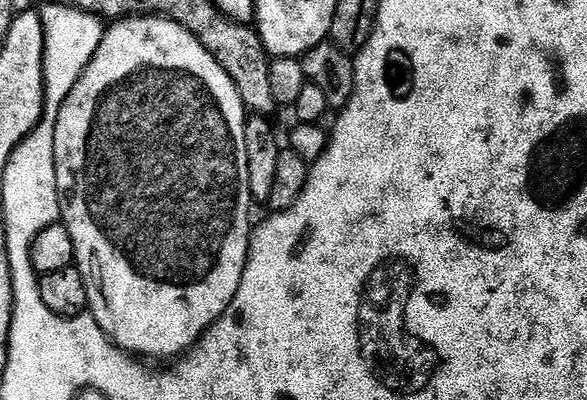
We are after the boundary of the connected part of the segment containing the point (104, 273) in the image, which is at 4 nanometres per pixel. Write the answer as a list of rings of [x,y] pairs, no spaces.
[[[159,17],[129,18],[113,23],[105,31],[96,59],[89,64],[83,79],[60,108],[58,118],[60,121],[54,124],[56,183],[60,185],[64,203],[62,220],[76,244],[75,263],[88,282],[91,315],[114,344],[137,358],[153,356],[156,360],[168,360],[183,352],[191,353],[209,335],[210,329],[225,319],[224,311],[237,303],[252,251],[254,189],[250,182],[248,153],[250,116],[236,84],[212,57],[210,50],[202,46],[200,39],[182,25]]]

